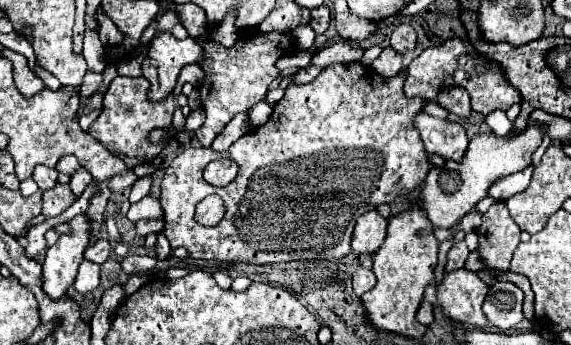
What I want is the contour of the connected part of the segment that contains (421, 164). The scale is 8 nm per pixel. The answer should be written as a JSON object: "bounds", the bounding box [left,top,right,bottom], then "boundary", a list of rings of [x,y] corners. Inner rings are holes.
{"bounds":[160,63,430,265],"boundary":[[[336,63],[336,65],[330,65],[326,67],[314,81],[306,83],[306,85],[288,85],[284,97],[274,105],[274,111],[268,119],[266,125],[258,127],[256,131],[248,131],[246,135],[242,135],[238,141],[234,141],[234,145],[224,151],[224,153],[216,153],[208,147],[190,147],[186,151],[182,151],[172,163],[170,167],[166,169],[166,175],[162,179],[162,195],[160,195],[160,201],[162,201],[162,209],[164,209],[164,235],[166,239],[170,241],[172,247],[184,247],[188,249],[190,257],[194,259],[218,259],[218,261],[228,261],[228,263],[252,263],[252,265],[266,265],[266,263],[278,263],[280,259],[282,261],[304,261],[304,257],[322,257],[322,259],[340,259],[344,257],[348,251],[350,251],[350,239],[352,239],[352,229],[356,225],[356,219],[372,209],[376,209],[378,205],[382,203],[390,203],[394,201],[398,195],[408,195],[414,187],[418,187],[426,173],[430,171],[430,165],[428,165],[428,153],[424,151],[422,147],[422,141],[420,141],[420,135],[418,131],[414,131],[412,127],[412,119],[418,111],[422,111],[422,105],[424,105],[424,99],[406,99],[402,95],[402,85],[404,85],[404,73],[396,75],[396,77],[382,77],[378,75],[372,67],[362,67],[360,63]],[[214,159],[232,159],[238,163],[238,175],[232,183],[228,183],[226,187],[214,187],[210,183],[204,181],[202,173],[204,173],[204,167],[214,161]],[[208,195],[218,195],[222,197],[224,201],[224,207],[226,207],[226,213],[222,217],[222,221],[214,227],[204,227],[200,225],[196,219],[194,219],[194,209],[196,205],[208,197]]]}

